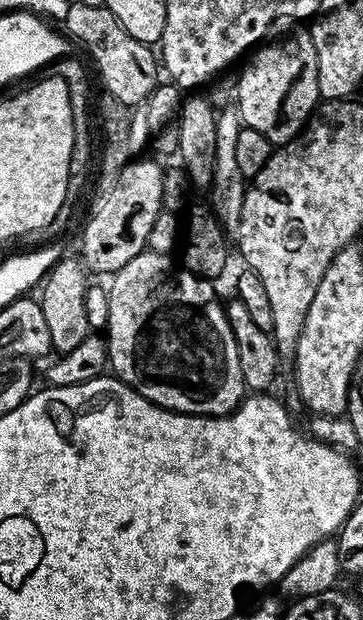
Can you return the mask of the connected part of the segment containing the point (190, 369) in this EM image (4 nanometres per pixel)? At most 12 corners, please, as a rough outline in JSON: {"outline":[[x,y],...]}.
{"outline":[[145,250],[110,277],[110,371],[158,408],[249,390],[212,281]]}

